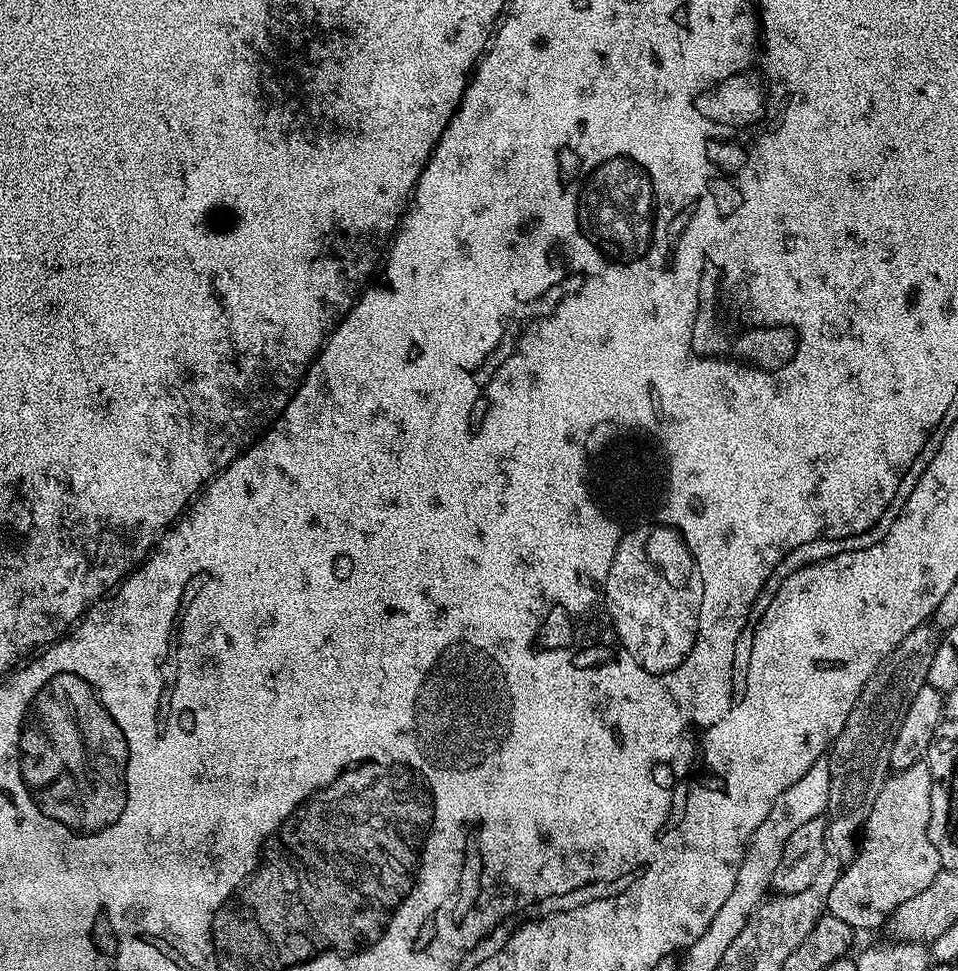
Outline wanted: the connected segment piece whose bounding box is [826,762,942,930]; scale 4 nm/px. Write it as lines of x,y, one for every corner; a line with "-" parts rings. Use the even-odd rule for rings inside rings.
921,762
914,766
906,766
906,770
892,772
884,781
882,790
878,790
878,798
874,798
874,806
866,818
862,835
858,841
856,856
846,866
842,878
834,882
834,890
828,895
827,915
842,918
846,926
854,930
860,928
883,929
889,918
902,906
902,902
914,898
914,894
922,894
930,882
934,882
940,873
938,850
934,850
934,842
930,842
928,827
930,826
930,770
927,763

